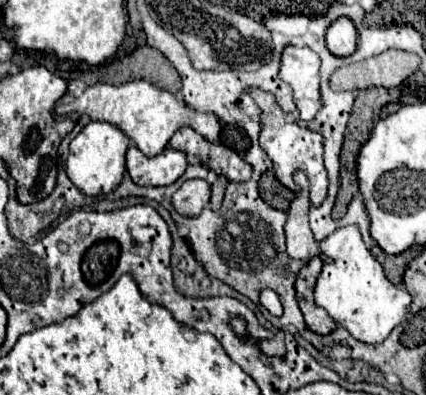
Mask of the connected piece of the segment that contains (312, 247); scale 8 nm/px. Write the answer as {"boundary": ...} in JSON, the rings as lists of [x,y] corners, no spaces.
{"boundary":[[[301,187],[301,191],[295,195],[295,199],[289,205],[285,239],[287,239],[287,255],[303,263],[321,255],[319,243],[313,239],[313,233],[309,229],[309,219],[307,219],[309,209],[311,209],[309,189]]]}

